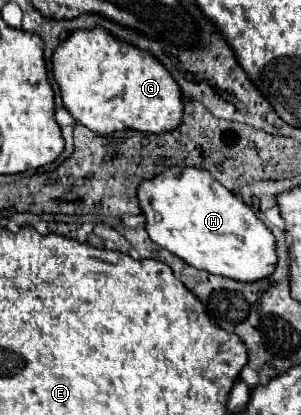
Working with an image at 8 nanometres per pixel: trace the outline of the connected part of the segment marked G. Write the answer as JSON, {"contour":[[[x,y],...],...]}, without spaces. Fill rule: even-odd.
{"contour":[[[104,28],[70,34],[56,48],[52,64],[66,110],[96,134],[108,136],[120,130],[160,134],[182,122],[182,92],[170,72],[152,54],[116,40]]]}

